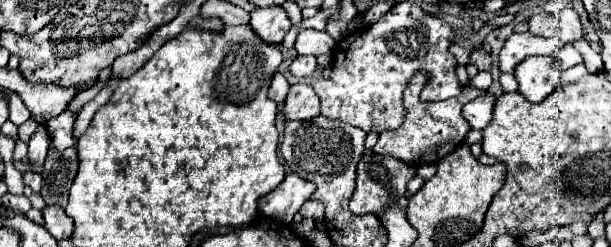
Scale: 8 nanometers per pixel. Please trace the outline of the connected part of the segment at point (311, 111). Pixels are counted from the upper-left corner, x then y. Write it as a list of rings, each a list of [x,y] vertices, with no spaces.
[[[306,83],[292,85],[284,107],[284,117],[308,121],[318,115],[320,115],[320,99],[318,95],[314,95],[312,85],[306,85]]]

